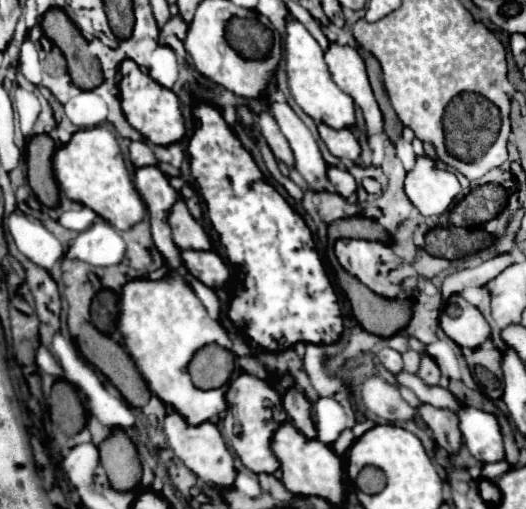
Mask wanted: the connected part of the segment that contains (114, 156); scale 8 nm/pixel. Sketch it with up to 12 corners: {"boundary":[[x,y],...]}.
{"boundary":[[77,130],[55,152],[69,200],[117,230],[143,220],[115,136]]}

